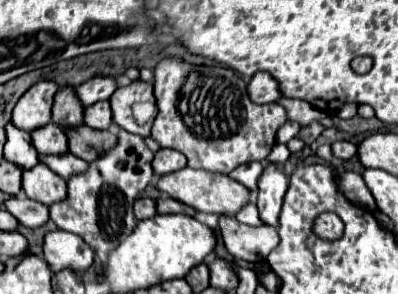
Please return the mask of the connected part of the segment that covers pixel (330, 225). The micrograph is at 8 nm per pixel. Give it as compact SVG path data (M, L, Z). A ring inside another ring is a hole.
M320 214L314 232L324 240L336 240L342 236L342 220L336 214Z

